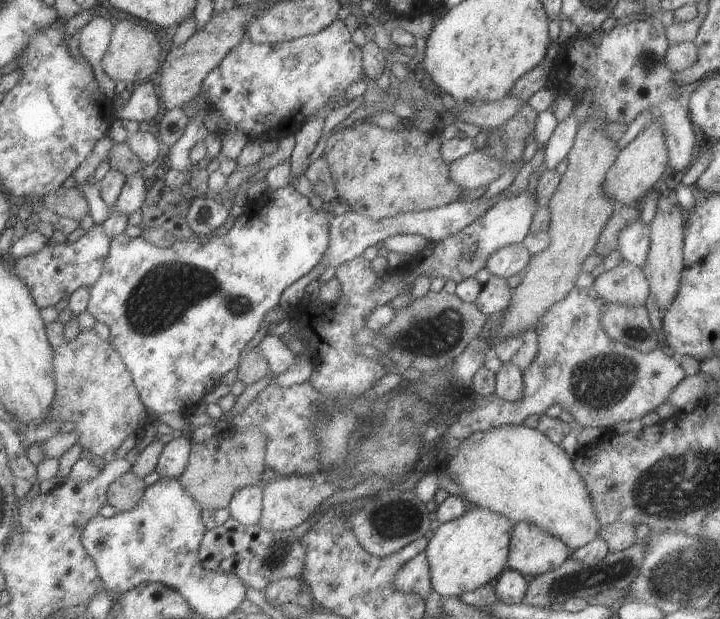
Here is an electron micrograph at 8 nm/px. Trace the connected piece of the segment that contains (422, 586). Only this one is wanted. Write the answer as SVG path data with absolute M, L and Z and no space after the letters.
M426 551L405 563L397 573L394 583L398 589L405 592L413 591L426 599L434 590L431 565Z

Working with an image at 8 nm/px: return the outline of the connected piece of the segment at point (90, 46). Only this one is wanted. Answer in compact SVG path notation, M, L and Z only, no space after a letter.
M95 15L81 29L79 37L79 51L89 59L101 90L113 100L117 97L114 93L115 81L106 74L103 59L112 43L116 22L108 15Z

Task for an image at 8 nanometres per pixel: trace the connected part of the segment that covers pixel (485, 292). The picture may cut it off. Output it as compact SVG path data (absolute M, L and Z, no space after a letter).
M491 274L488 281L483 285L477 303L488 317L510 307L514 289L509 286L506 278Z

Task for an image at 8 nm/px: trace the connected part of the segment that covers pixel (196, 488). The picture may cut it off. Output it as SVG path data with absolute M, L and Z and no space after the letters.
M235 426L235 430L238 433L226 439L219 439L214 435L209 440L193 443L188 467L179 480L192 497L201 504L203 510L213 509L215 511L229 507L237 491L246 486L264 483L268 438L257 427L241 431Z

